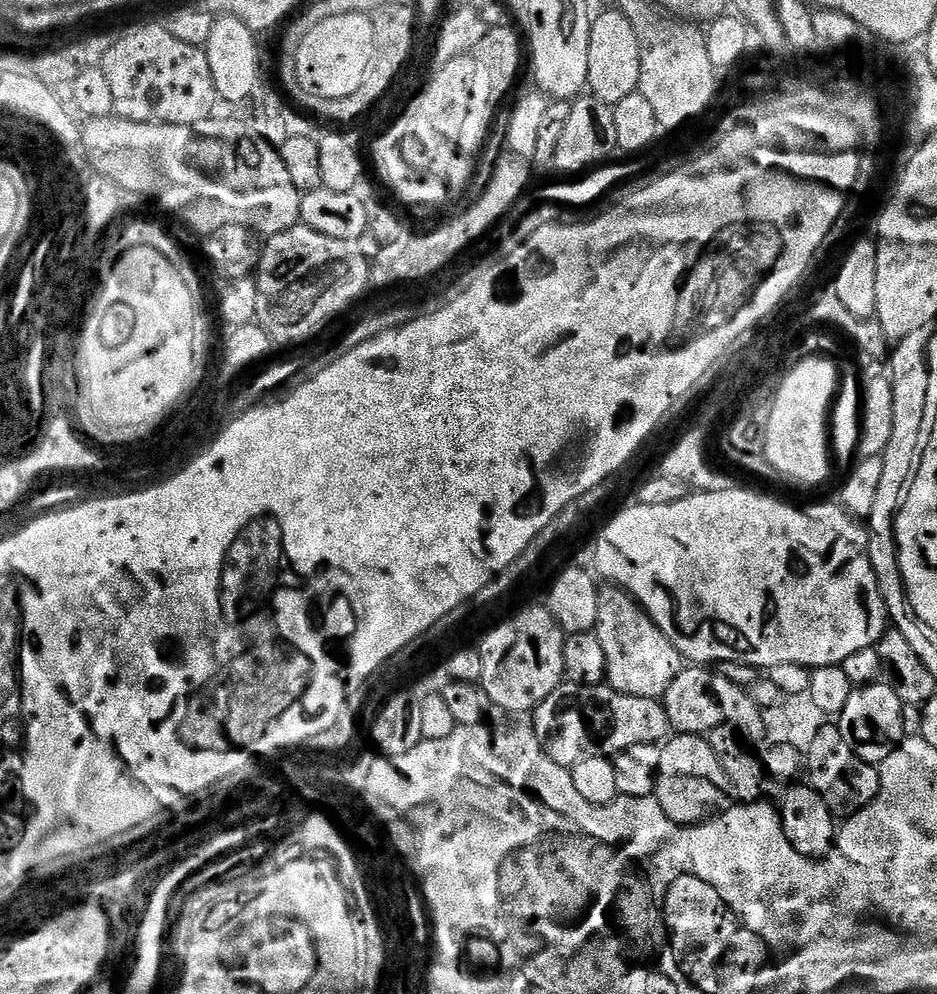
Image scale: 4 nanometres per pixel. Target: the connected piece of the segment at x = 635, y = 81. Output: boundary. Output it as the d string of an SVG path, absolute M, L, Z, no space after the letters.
M619 10L604 12L595 17L590 30L590 66L588 67L587 91L598 97L602 102L616 105L622 102L627 95L635 93L640 87L640 51L638 37L634 34L634 26L630 26L630 18Z

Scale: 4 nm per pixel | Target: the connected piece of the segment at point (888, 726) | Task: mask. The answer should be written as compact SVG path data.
M877 682L857 687L850 694L850 702L846 702L846 710L838 717L838 727L846 742L866 762L879 766L892 751L904 741L903 706L900 695L891 683Z

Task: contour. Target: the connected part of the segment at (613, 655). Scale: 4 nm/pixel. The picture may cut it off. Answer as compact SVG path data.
M604 586L600 588L598 598L598 622L595 629L598 642L602 642L602 651L606 653L606 680L614 690L622 694L634 694L638 698L654 698L660 700L666 694L670 682L678 678L682 667L680 651L662 634L660 627L653 622L647 612L622 588Z

